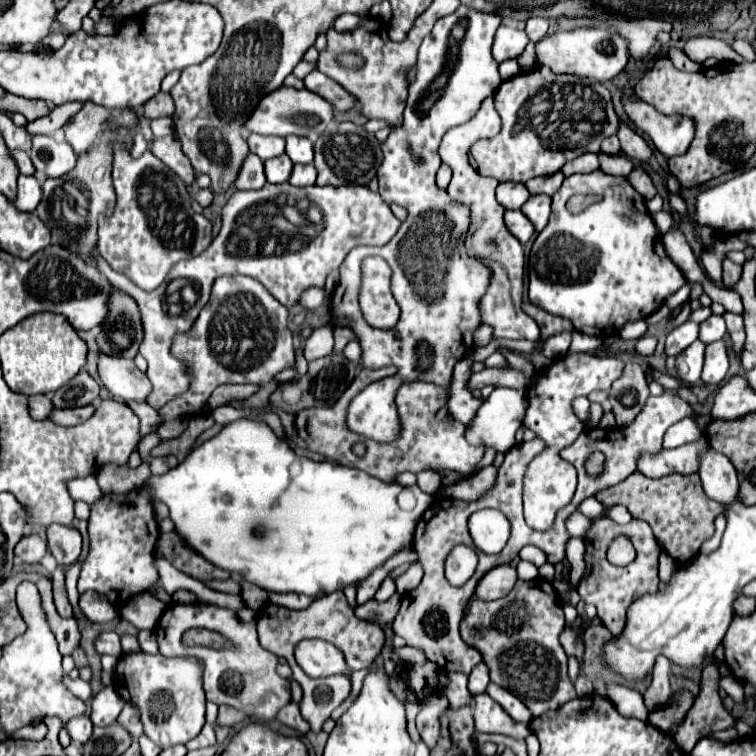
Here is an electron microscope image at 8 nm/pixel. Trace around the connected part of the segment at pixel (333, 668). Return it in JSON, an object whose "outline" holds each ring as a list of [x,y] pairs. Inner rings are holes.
{"outline":[[[303,640],[295,648],[297,664],[313,678],[341,674],[341,655],[337,646],[323,640]]]}

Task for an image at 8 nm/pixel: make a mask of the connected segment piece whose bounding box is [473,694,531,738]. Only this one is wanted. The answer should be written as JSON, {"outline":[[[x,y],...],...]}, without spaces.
{"outline":[[[487,694],[473,696],[475,700],[475,728],[477,732],[487,734],[505,734],[511,738],[525,738],[529,736],[529,726],[515,722],[505,714],[505,710]]]}

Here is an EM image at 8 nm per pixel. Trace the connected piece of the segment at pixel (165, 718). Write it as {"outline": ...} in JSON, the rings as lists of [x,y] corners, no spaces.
{"outline":[[[131,652],[121,654],[113,674],[117,694],[139,708],[143,732],[159,748],[171,748],[195,738],[205,724],[205,692],[201,684],[203,668],[193,658],[165,658],[161,654]]]}

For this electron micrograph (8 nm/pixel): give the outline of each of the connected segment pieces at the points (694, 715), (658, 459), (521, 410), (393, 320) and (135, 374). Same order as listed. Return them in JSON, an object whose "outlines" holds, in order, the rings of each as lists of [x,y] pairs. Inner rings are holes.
{"outlines":[[[[707,664],[701,674],[701,692],[695,698],[691,710],[673,732],[673,740],[679,744],[683,754],[689,754],[697,740],[713,736],[719,730],[727,730],[733,724],[735,718],[719,702],[717,664]]],[[[703,438],[683,444],[681,448],[673,450],[663,450],[655,456],[641,456],[637,470],[641,470],[649,478],[661,478],[667,474],[693,474],[699,468],[699,456],[709,448],[709,442]]],[[[495,388],[493,394],[483,400],[483,404],[479,406],[479,410],[475,412],[475,418],[471,420],[471,424],[467,424],[467,440],[471,444],[483,444],[483,448],[493,448],[495,452],[509,452],[517,440],[515,440],[515,432],[519,430],[519,426],[523,424],[525,418],[525,408],[527,408],[527,400],[525,400],[525,390],[511,390],[511,388]]],[[[383,258],[363,260],[363,280],[359,292],[359,306],[367,324],[373,328],[395,328],[399,320],[399,306],[391,294],[391,268]]],[[[99,352],[97,362],[99,378],[103,386],[117,398],[129,402],[129,400],[141,400],[145,402],[147,394],[151,392],[151,382],[147,376],[133,364],[133,360],[127,360],[123,356],[109,356]]]]}

